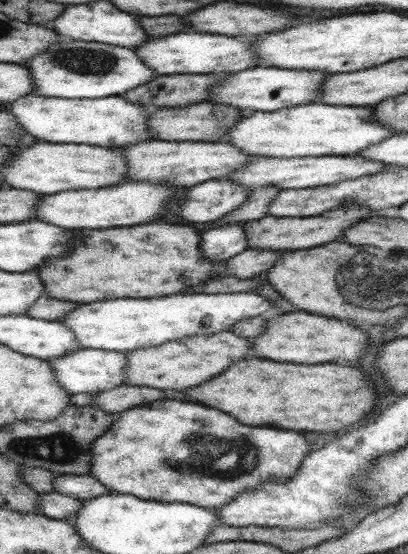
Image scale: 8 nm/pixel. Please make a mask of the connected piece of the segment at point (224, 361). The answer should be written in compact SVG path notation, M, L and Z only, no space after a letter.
M221 330L213 335L193 335L163 343L161 346L129 351L125 354L127 357L126 384L156 390L184 391L190 387L201 386L201 383L219 375L234 362L250 357L251 348L250 340L236 336L231 331Z

